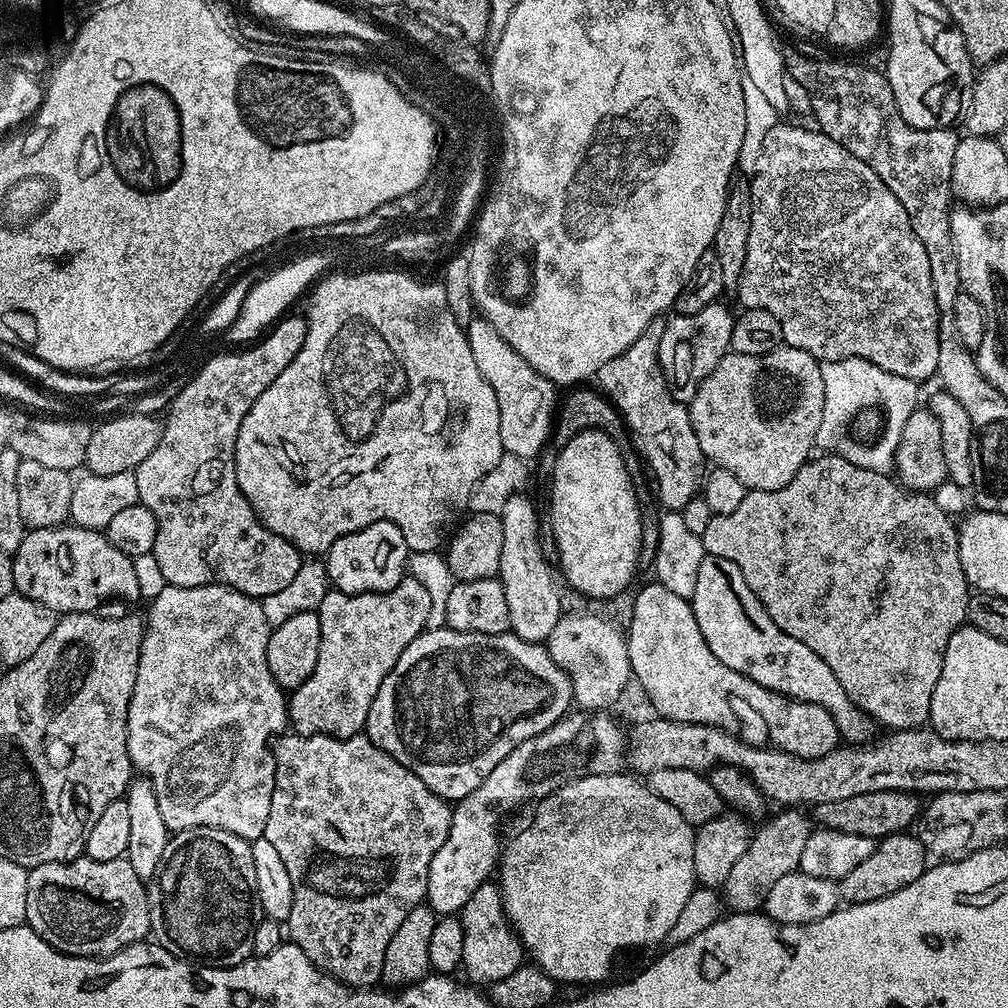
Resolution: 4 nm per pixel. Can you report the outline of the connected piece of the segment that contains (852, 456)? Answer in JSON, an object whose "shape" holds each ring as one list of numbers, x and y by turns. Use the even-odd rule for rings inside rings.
{"shape":[[857,356,823,361,820,369,824,401,822,422,818,422,816,448,846,458,854,462,854,466,862,466,866,470,889,475,895,469,898,441,902,438,902,426,906,426,906,418,910,418,912,411,921,403,921,385,910,378,890,374],[875,404,884,407,879,436,871,442,860,442,864,444,855,444,854,441,848,440,848,428,850,432,856,417,862,410,875,409,877,407]]}

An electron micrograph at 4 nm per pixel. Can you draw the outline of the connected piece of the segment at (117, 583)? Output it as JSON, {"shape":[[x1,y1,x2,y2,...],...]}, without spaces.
{"shape":[[61,526,59,528,34,528,25,531,18,550,11,553,14,570,14,589,20,595,46,606,54,614,70,612,96,612,99,604,107,600,141,599,138,578,134,575,133,557,122,554,103,531,94,528]]}

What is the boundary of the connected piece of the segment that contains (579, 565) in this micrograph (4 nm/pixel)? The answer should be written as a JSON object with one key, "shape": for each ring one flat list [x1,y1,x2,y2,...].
{"shape":[[597,428,583,429,577,436,563,441,564,449,554,456,556,465,550,477,552,483,552,536,560,551,560,568,568,584,576,592,592,600,608,600,616,596,636,576,640,547,644,544,644,520,636,501,633,473,626,466,624,455,611,436]]}

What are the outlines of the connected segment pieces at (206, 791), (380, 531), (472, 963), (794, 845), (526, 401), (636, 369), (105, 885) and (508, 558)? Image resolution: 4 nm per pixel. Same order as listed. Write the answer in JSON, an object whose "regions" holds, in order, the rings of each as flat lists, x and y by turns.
{"regions":[[[170,584,147,607,142,650,138,654,138,670,134,678,134,694,130,694,130,710,126,722,126,746,133,769,150,782,154,798,158,800,158,811,162,813,162,822,166,822,166,826,173,833,187,828,221,828,230,834,238,834,249,842,259,840,266,830,266,817,270,814,270,794,274,794,276,767,272,743,290,724,285,689,280,688,278,682,274,682,274,674,270,674,270,666,266,662,270,626,266,622,264,605,257,597,247,596,238,590,227,588,224,584,207,584,193,588]],[[374,522,362,530,338,538,338,542,334,542,334,546,328,548,328,579,335,591,351,596,363,592,389,592,404,579,409,555,406,538,402,530,394,526,394,522]],[[495,883,478,886,470,902,462,906,458,915,462,922,462,972,469,976,467,979,473,985,490,986,494,982,502,982,502,978,514,974,514,970,518,970,525,963,524,946,516,937,512,925,508,923,500,890]],[[780,810,776,817,765,819,753,831,752,840,746,846,742,858,734,862,730,869,730,878,722,886,722,900,729,904,732,912,754,912,763,909,764,899,774,890,774,882,778,878,786,878,786,874,797,871,802,858,802,849,806,846,806,838,814,831,811,819,803,816,800,810]],[[474,318,467,324,466,331,470,354,474,354,474,362,478,362,482,378,494,386,494,398,498,398,498,422,502,426,505,453,518,456,525,462,535,461,541,455,539,452,543,450,548,435,554,432,554,417,558,412,557,385,530,367,494,330,489,320]],[[629,350,618,354,618,358,610,358,606,366,598,373,599,391,603,392,616,405,623,416,626,431,638,453,639,459,648,463,652,476,656,479,656,492,668,510,682,510,691,500,697,499,706,475,706,461,702,446,698,446,698,434,694,434,692,419,688,413,689,405,678,401,670,394,664,371,660,365,660,356,654,350,636,352]],[[87,858,46,862,28,874,26,923,59,952,71,956,113,956,126,946,149,939,152,927,148,890,126,858,110,862]],[[517,494,511,496,506,502,504,509,498,513,500,521,502,522,502,562,500,563,500,571,498,578,502,582,502,590,506,590,506,607,510,609,510,630,518,638,522,638,526,642,534,642,539,644,547,641,550,630,554,630,554,626,560,621,562,609,560,609,560,588,556,585,556,580,552,577,552,568,548,565,548,560,544,557,544,548,540,545,540,520,536,517,536,508,530,501,524,497,524,494]]]}

